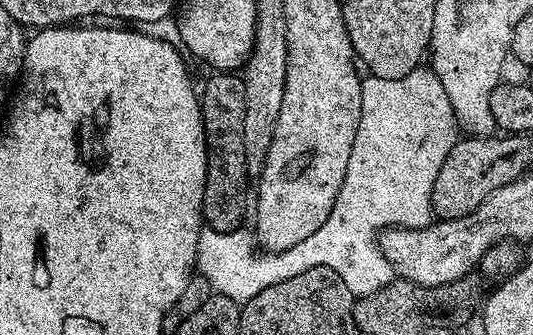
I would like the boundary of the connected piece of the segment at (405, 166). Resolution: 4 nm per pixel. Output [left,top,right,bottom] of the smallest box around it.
[195,67,461,303]

